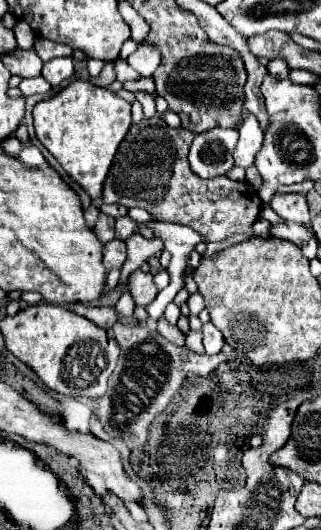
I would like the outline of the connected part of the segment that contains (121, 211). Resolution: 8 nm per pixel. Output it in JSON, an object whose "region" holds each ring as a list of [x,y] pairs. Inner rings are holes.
{"region":[[[117,203],[114,204],[103,204],[102,207],[100,208],[101,212],[105,213],[106,215],[109,215],[115,219],[119,217],[123,217],[127,215],[128,209],[123,206],[119,205]]]}

